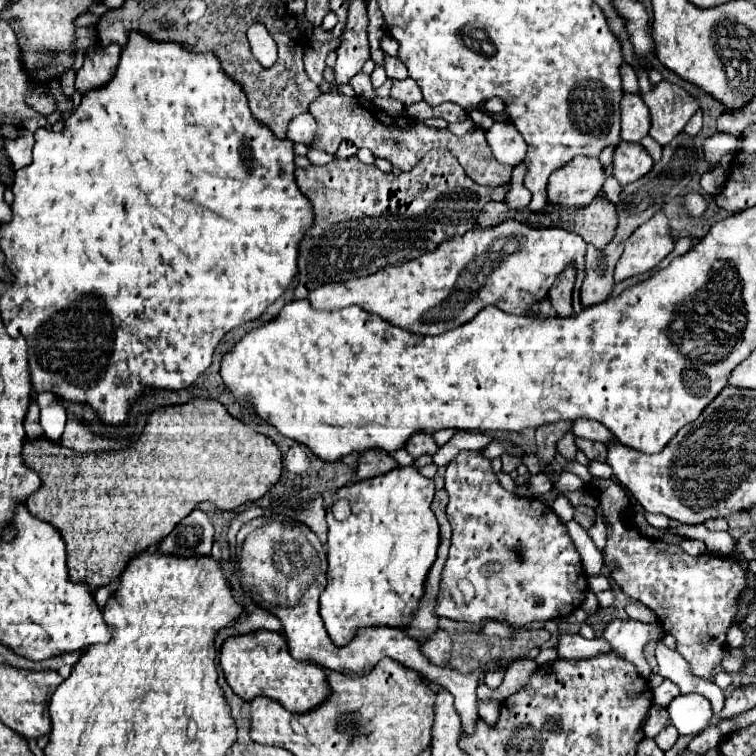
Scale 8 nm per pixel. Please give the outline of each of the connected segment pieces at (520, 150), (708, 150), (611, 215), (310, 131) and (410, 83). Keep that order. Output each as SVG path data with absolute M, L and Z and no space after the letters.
M496 121L486 131L486 141L500 163L518 165L526 155L526 141L522 139L520 131L510 121Z
M716 133L704 143L704 153L708 163L716 165L724 155L738 155L742 147L742 139L736 135L726 135L726 133Z
M596 197L586 207L574 209L552 209L550 213L542 213L542 219L534 219L534 227L566 227L566 231L576 231L586 243L602 249L614 235L616 227L616 209L614 203L606 197Z
M302 113L302 115L298 115L296 119L290 121L288 139L292 139L294 143L312 145L314 137L316 137L316 129L318 129L316 119L314 119L310 113Z
M392 79L392 91L390 91L390 97L400 101L404 107L410 107L418 101L422 101L422 93L416 85L414 79L404 79L404 81L398 81L398 79Z

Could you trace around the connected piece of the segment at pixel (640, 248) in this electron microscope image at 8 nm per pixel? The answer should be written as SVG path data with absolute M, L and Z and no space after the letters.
M658 211L626 241L626 249L616 265L614 279L622 281L626 277L654 269L672 249L674 237L670 233L670 221L664 211Z

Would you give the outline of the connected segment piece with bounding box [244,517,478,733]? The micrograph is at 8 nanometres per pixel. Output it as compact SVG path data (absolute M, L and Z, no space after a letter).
M272 517L266 525L254 529L252 533L254 533L254 539L246 537L244 543L262 543L262 539L270 539L270 543L274 543L274 555L270 555L268 565L262 565L258 567L258 571L254 571L254 575L258 575L258 583L254 583L254 595L250 597L260 609L266 609L280 619L282 631L286 635L286 641L294 659L312 661L340 673L366 675L382 657L392 657L398 663L410 669L416 669L418 673L422 673L422 677L436 681L444 689L448 689L456 699L454 707L462 717L464 729L468 729L468 733L474 733L474 723L478 719L478 711L476 711L478 671L460 673L450 667L448 669L436 667L426 659L426 655L422 655L420 643L412 639L404 629L398 629L398 627L360 627L348 645L344 647L334 645L334 641L328 639L328 633L322 625L322 617L318 613L318 599L328 583L326 581L328 567L322 565L318 551L310 545L302 527L286 523L278 517Z

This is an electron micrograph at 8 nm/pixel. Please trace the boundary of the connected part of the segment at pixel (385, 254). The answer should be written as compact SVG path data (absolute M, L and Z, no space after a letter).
M446 149L430 151L422 163L418 163L408 173L382 173L376 165L366 165L358 159L334 159L328 165L310 165L296 169L296 183L300 191L310 197L314 205L316 223L302 239L300 257L298 257L298 285L294 299L306 297L310 291L336 281L346 281L352 277L364 277L376 273L380 267L402 263L406 259L418 257L448 237L462 235L476 227L476 217L488 201L504 201L508 183L490 189L474 183Z

